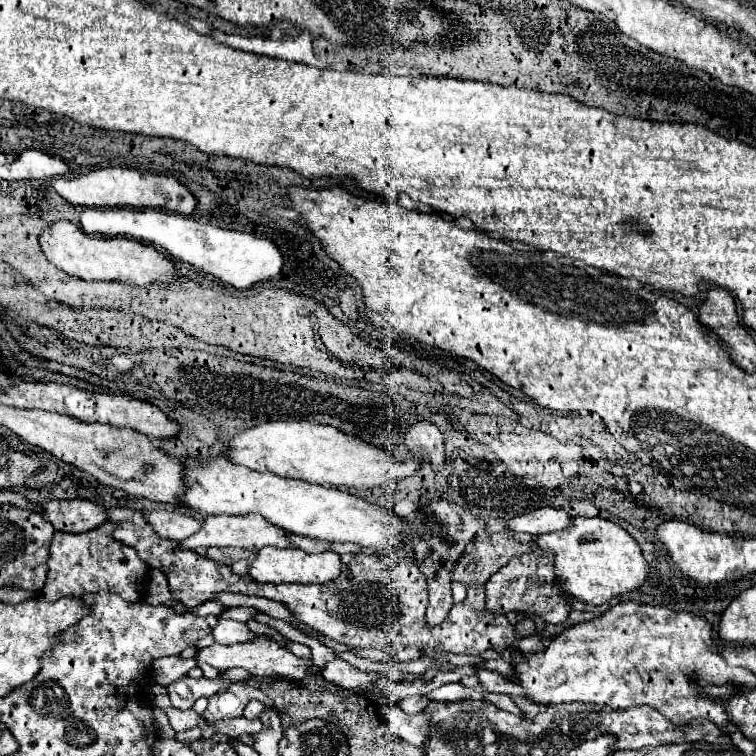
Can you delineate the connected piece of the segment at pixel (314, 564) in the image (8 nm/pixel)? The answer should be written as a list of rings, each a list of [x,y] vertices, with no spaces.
[[[265,546],[257,552],[257,558],[249,566],[249,576],[255,582],[273,582],[273,584],[323,584],[339,578],[343,570],[341,556],[335,552],[323,552],[323,554],[307,554],[299,548],[271,548]]]

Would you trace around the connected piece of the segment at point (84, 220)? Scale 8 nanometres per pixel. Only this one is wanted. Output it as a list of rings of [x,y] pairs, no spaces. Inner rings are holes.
[[[85,208],[81,212],[81,224],[87,234],[97,236],[127,236],[153,246],[165,248],[171,256],[197,266],[199,270],[221,278],[235,288],[249,288],[255,282],[275,278],[283,268],[283,256],[271,240],[261,240],[251,234],[225,230],[209,224],[201,224],[193,218],[167,214],[159,210],[147,212],[125,212],[125,210],[95,210]]]

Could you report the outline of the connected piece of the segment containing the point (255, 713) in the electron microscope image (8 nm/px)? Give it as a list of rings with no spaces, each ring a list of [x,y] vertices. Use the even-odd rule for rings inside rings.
[[[249,700],[247,706],[245,706],[245,710],[243,710],[243,716],[245,716],[245,718],[259,718],[259,714],[263,712],[263,708],[265,708],[263,702],[259,702],[259,700]]]

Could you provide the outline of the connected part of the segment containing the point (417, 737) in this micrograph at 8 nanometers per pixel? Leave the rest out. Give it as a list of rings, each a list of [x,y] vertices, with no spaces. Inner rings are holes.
[[[381,704],[379,712],[383,714],[387,728],[401,740],[413,746],[423,746],[423,742],[427,742],[429,720],[423,718],[423,712],[407,716],[397,704]]]

